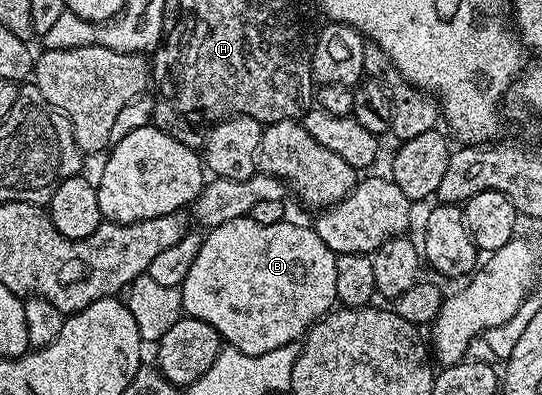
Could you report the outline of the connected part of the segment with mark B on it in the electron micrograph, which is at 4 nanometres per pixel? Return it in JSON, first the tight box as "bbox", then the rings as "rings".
{"bbox":[181,216,336,356],"rings":[[[248,216],[210,227],[201,244],[201,252],[197,252],[197,260],[193,260],[193,268],[189,268],[189,276],[185,276],[181,287],[182,313],[188,318],[205,320],[226,345],[249,356],[261,356],[273,352],[273,348],[298,343],[312,324],[336,305],[335,256],[315,229],[310,225],[298,226],[290,220],[257,224],[257,220]]]}

